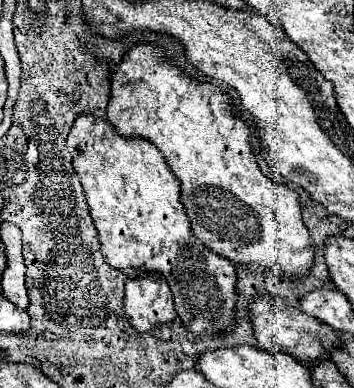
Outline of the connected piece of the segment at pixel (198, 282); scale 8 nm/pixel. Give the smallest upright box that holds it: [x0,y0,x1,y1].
[66,114,236,334]

